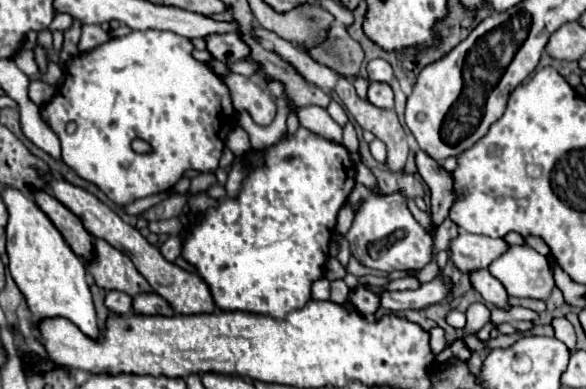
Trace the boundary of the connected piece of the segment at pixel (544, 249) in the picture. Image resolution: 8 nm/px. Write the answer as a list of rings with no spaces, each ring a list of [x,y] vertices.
[[[528,235],[528,237],[524,237],[524,245],[528,245],[528,247],[532,247],[532,249],[536,249],[538,253],[542,253],[542,255],[546,255],[548,257],[548,245],[540,239],[540,237],[534,237],[534,235]]]

